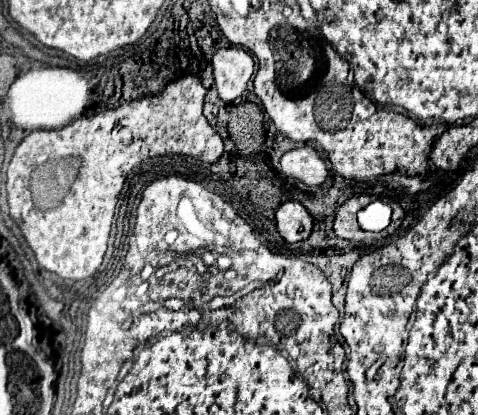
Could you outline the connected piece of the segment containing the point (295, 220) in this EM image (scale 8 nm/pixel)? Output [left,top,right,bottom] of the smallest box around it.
[276,202,314,242]

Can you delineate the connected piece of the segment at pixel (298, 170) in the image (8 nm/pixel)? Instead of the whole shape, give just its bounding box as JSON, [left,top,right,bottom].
[280,146,328,186]

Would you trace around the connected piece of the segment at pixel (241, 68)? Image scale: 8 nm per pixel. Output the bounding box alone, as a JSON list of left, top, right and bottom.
[212,48,254,102]

